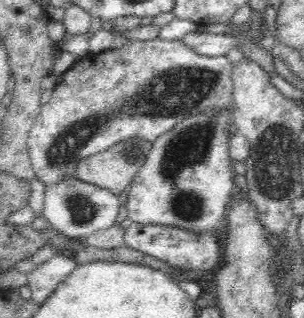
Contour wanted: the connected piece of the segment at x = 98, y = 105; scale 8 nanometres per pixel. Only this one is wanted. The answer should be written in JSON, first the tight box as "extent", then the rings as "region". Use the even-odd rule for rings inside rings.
{"extent":[28,40,235,186],"region":[[[139,40],[119,50],[99,54],[85,53],[71,70],[58,78],[49,102],[41,106],[35,125],[28,134],[28,151],[35,177],[45,185],[55,186],[76,174],[80,160],[99,154],[114,144],[128,138],[141,138],[153,144],[157,138],[173,130],[179,122],[205,112],[232,112],[233,68],[235,64],[226,56],[202,56],[193,53],[187,45],[177,40]]]}

